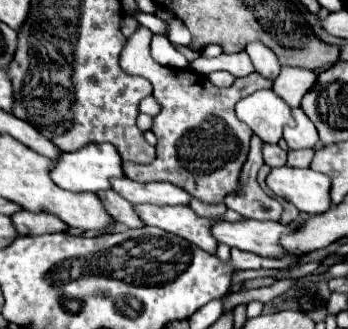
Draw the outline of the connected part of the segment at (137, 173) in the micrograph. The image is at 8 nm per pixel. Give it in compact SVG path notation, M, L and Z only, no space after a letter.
M139 26L139 30L127 38L119 64L127 74L139 74L153 84L153 96L161 106L161 112L153 116L151 126L151 132L157 134L157 158L145 166L125 162L125 174L137 182L165 180L187 190L201 202L219 204L241 186L239 174L247 160L249 140L253 134L249 126L237 118L235 104L261 88L271 88L273 82L253 72L249 76L235 78L235 82L227 88L217 88L203 74L167 68L155 62L149 54L151 36L151 30Z

